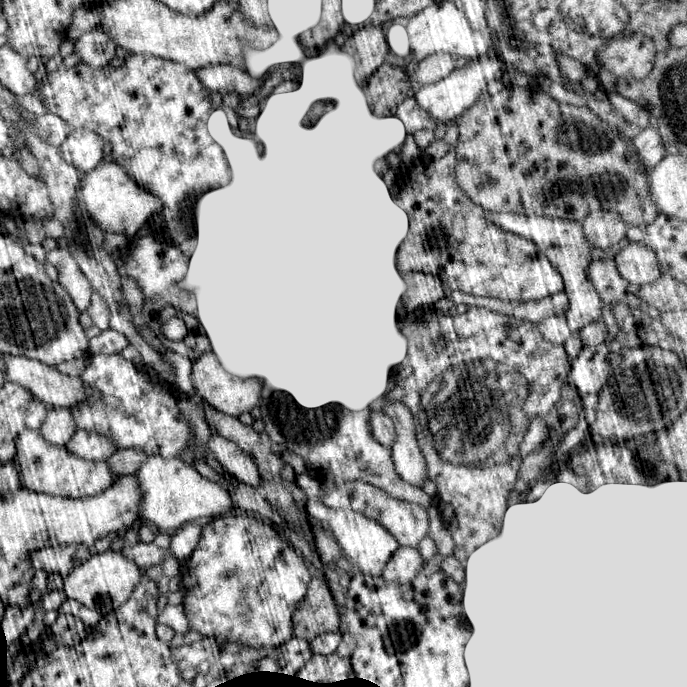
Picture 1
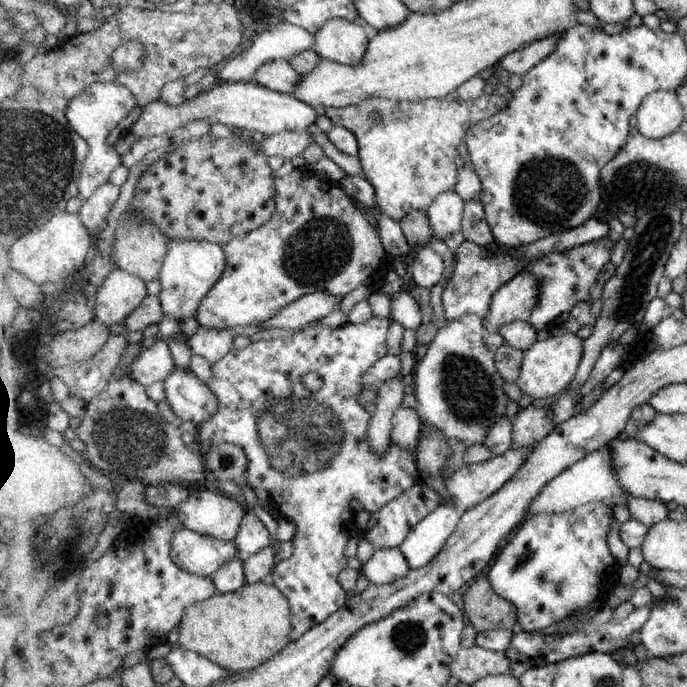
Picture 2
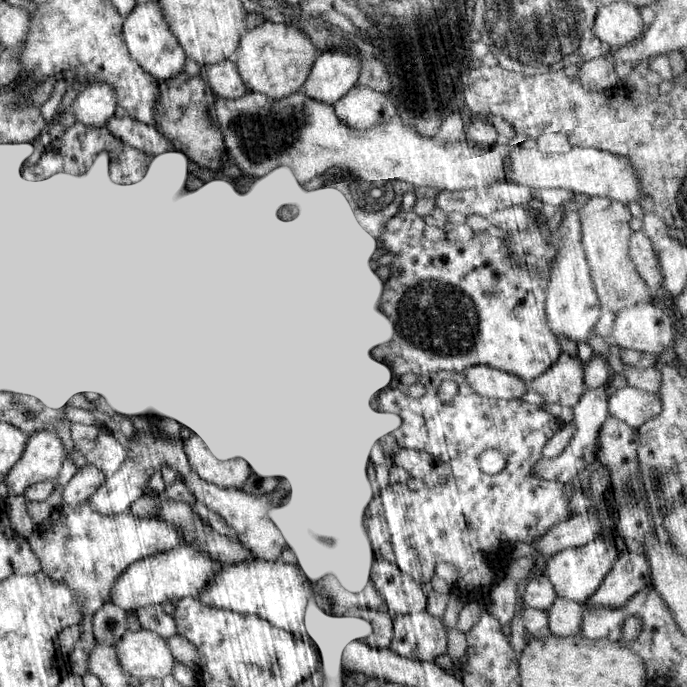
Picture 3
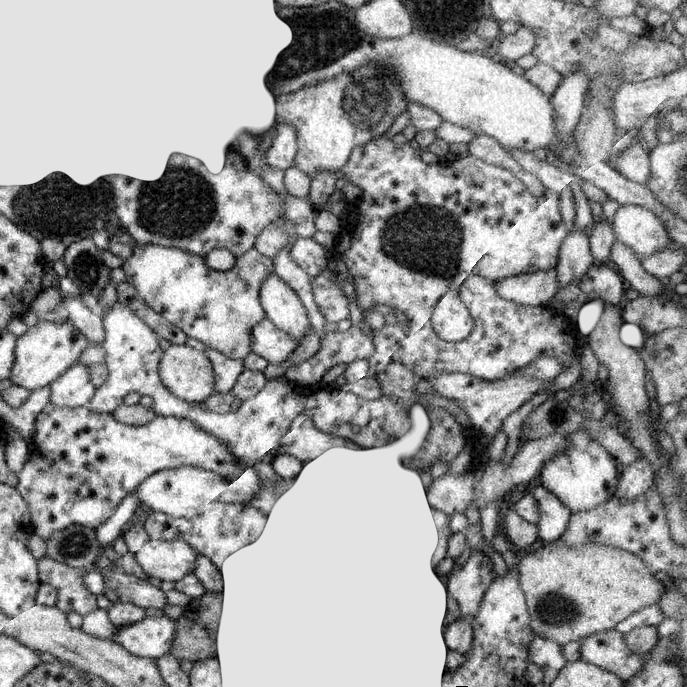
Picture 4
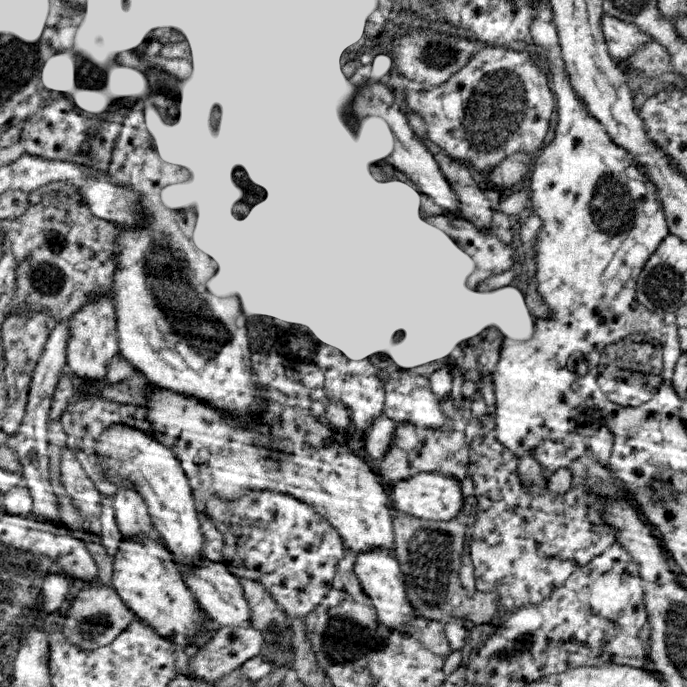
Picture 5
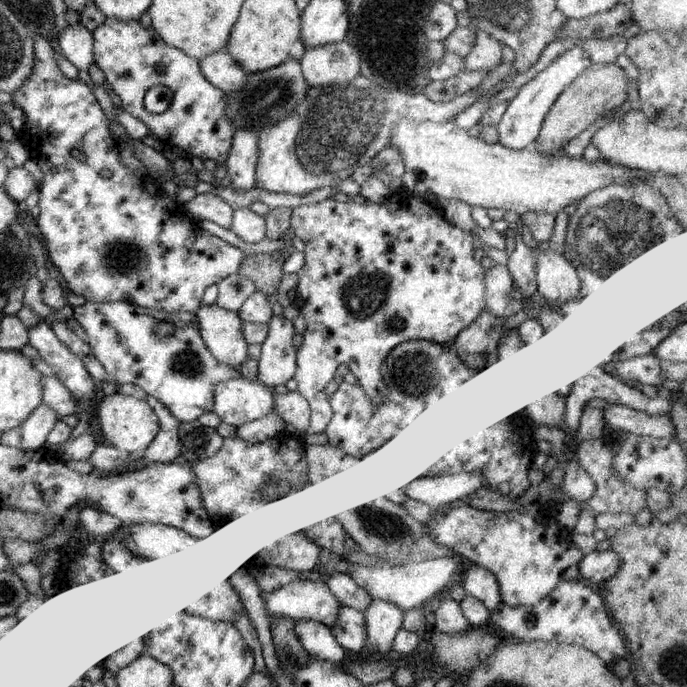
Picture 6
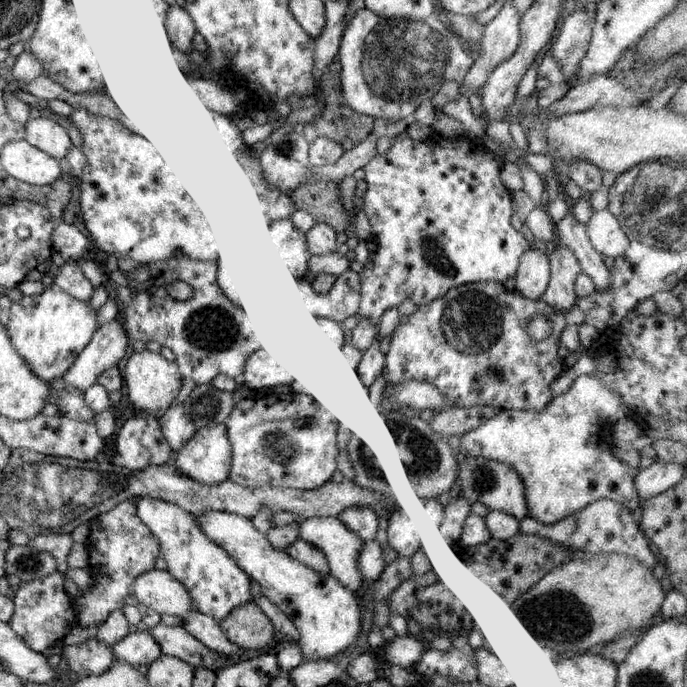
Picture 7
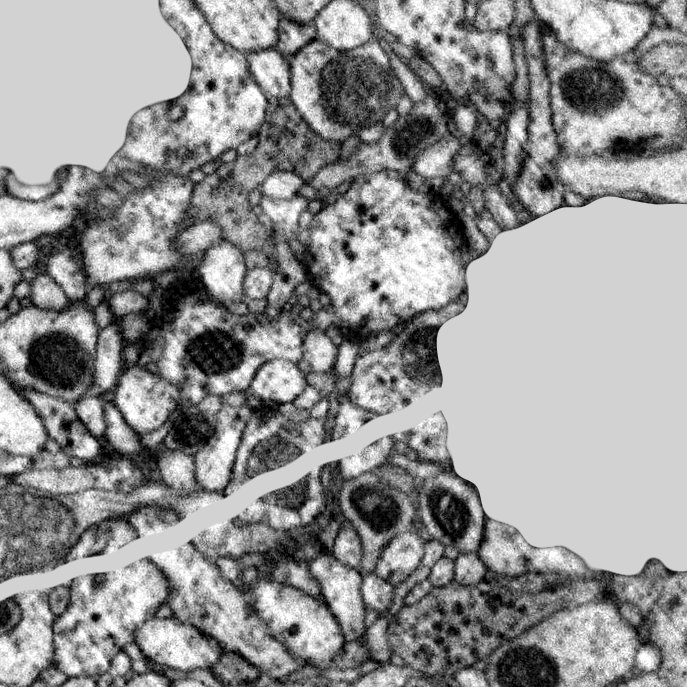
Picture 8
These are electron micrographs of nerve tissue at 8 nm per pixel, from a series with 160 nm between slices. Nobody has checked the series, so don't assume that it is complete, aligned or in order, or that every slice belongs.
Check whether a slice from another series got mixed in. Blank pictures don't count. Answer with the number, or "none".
5

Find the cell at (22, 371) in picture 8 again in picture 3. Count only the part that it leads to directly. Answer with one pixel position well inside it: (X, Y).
(44, 455)

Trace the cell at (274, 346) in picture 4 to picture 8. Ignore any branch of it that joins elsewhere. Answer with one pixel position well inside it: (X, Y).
(280, 382)

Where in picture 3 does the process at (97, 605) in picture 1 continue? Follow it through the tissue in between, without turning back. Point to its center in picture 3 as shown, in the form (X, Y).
(143, 655)

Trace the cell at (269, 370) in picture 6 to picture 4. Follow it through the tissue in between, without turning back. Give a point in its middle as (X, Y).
(332, 303)

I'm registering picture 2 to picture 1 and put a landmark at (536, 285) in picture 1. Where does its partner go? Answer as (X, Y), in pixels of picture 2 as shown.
(222, 315)

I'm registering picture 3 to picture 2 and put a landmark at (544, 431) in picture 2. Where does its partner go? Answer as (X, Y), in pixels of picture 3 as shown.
(238, 525)

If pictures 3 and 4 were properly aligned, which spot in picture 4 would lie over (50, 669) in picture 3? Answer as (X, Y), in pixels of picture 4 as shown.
(23, 580)

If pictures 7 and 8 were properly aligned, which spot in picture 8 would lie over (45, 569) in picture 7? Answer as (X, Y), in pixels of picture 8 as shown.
(30, 614)

